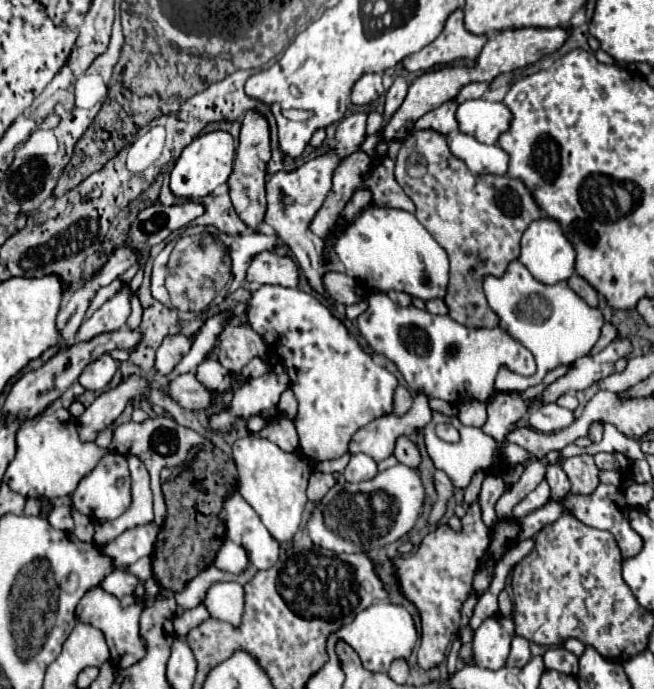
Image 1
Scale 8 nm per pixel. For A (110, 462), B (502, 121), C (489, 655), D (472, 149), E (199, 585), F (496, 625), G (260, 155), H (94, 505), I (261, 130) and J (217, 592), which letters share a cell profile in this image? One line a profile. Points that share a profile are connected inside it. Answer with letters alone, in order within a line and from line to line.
A H
B
C F
D
E
G I
J

